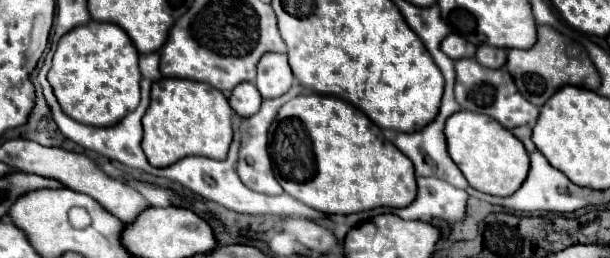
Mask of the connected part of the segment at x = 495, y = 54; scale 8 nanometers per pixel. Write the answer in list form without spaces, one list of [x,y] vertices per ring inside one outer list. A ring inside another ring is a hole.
[[[482,44],[476,52],[476,60],[486,68],[502,68],[506,64],[506,50]]]

